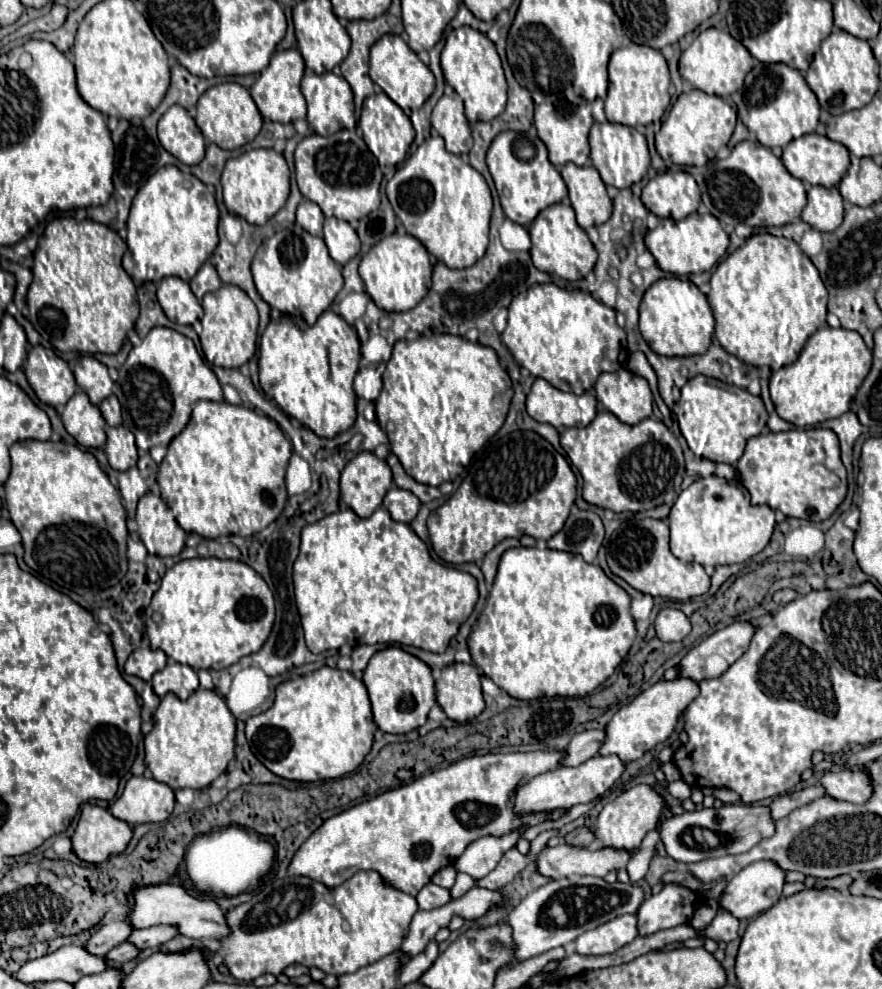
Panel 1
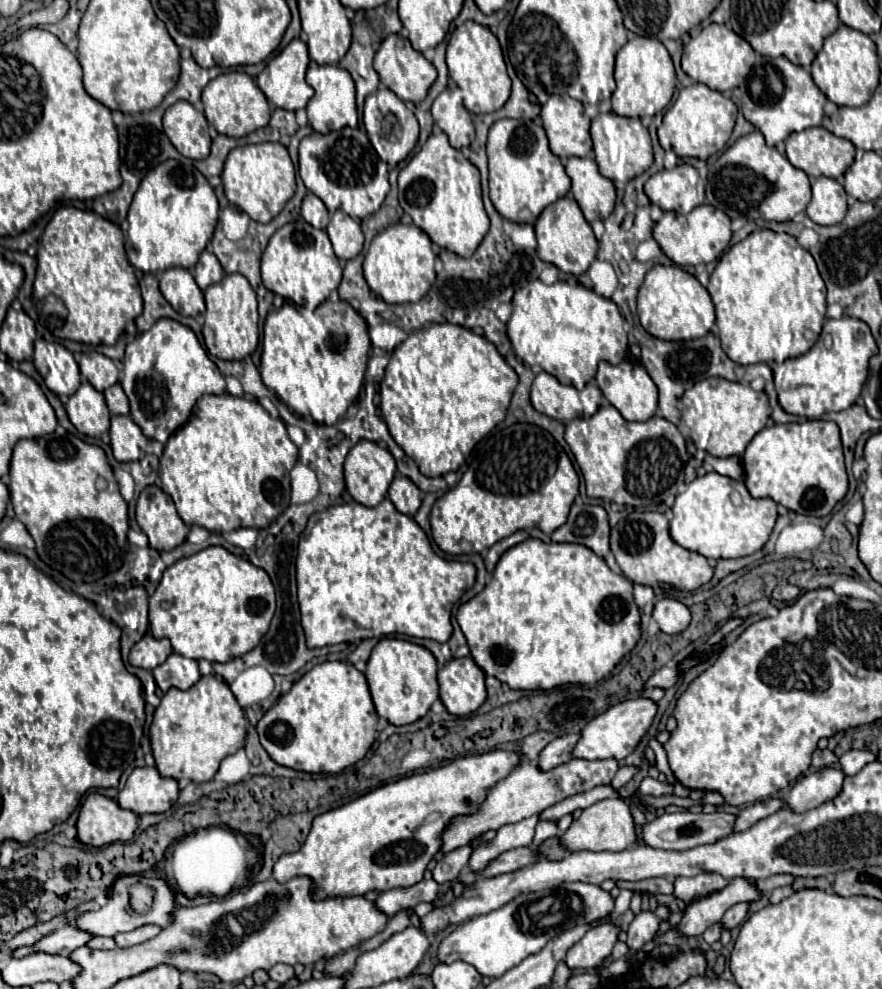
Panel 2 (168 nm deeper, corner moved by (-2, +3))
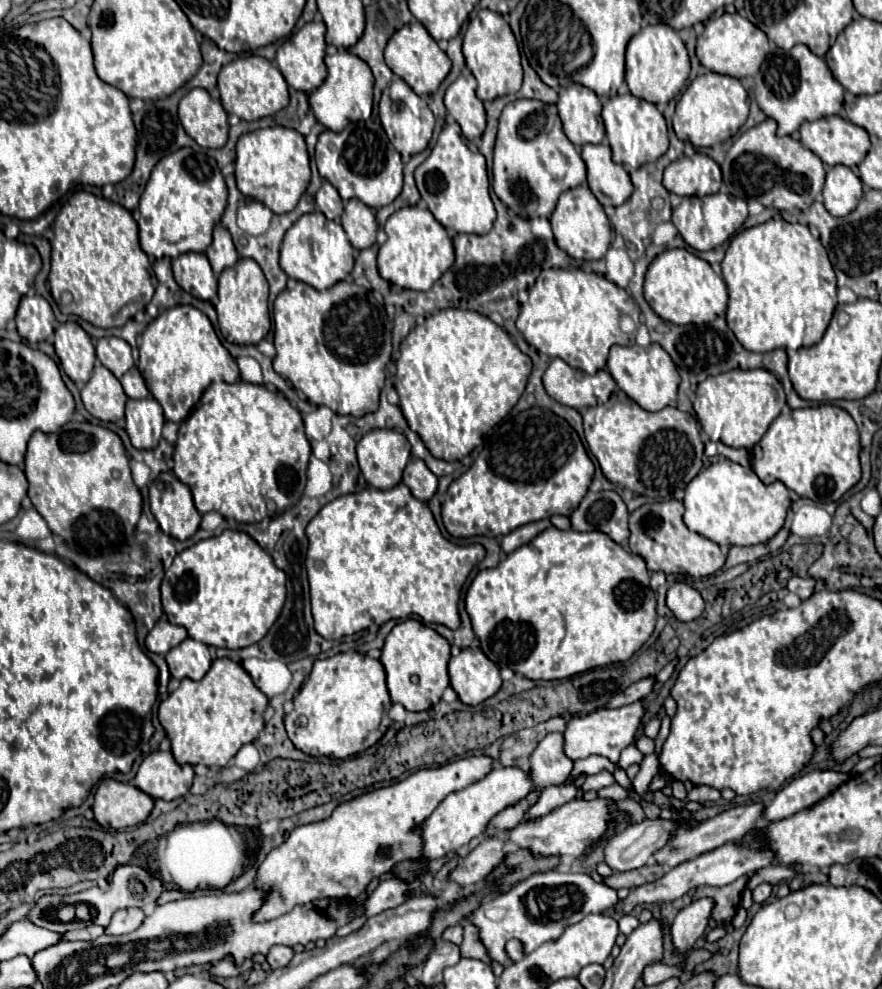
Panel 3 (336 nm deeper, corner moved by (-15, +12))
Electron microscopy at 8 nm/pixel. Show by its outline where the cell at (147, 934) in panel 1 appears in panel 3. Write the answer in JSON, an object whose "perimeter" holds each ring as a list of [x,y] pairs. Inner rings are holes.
{"perimeter":[[[126,908],[116,912],[116,916],[112,916],[112,924],[108,924],[106,932],[112,936],[120,936],[120,934],[130,934],[134,930],[138,930],[144,922],[144,912],[140,908]]]}

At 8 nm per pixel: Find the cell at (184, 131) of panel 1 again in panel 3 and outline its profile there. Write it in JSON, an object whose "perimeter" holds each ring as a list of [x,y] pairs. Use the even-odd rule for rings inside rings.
{"perimeter":[[[192,88],[180,100],[178,118],[202,148],[222,148],[228,140],[228,114],[204,88]]]}

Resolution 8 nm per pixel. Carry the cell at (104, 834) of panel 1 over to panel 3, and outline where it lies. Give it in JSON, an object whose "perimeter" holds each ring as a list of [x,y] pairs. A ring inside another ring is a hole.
{"perimeter":[[[106,778],[94,794],[94,818],[104,830],[122,830],[142,824],[154,808],[154,800],[132,784]]]}

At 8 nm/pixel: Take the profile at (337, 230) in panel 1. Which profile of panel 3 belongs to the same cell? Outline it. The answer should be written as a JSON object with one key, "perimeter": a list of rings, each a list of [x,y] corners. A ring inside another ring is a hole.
{"perimeter":[[[348,200],[342,214],[342,228],[348,234],[348,240],[354,248],[364,250],[376,242],[378,224],[374,212],[360,200]]]}

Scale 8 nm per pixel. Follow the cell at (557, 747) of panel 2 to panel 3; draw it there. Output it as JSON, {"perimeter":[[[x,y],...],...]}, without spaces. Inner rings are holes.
{"perimeter":[[[548,734],[530,756],[532,780],[538,788],[562,784],[572,770],[572,760],[564,752],[564,736]]]}

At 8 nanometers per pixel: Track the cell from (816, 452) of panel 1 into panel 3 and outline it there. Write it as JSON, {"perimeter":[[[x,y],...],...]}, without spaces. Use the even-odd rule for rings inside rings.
{"perimeter":[[[830,404],[780,414],[752,450],[752,468],[764,484],[782,482],[818,504],[838,502],[860,480],[860,436],[846,410]]]}

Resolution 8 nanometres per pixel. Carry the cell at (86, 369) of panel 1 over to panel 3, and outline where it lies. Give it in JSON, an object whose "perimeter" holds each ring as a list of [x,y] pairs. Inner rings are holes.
{"perimeter":[[[100,338],[96,342],[96,358],[116,376],[124,376],[124,372],[128,372],[134,366],[132,360],[132,352],[128,342],[124,342],[122,338]]]}

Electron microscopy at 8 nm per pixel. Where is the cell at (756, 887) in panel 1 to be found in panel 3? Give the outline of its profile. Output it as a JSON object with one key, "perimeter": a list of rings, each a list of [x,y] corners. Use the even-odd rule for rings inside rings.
{"perimeter":[[[698,898],[690,906],[678,912],[672,924],[672,944],[682,954],[692,948],[692,944],[706,932],[706,926],[712,918],[714,900],[712,898]]]}

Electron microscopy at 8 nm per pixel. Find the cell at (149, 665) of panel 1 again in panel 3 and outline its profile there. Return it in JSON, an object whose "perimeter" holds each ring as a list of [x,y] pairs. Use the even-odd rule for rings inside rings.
{"perimeter":[[[158,620],[156,626],[146,636],[146,648],[154,654],[166,654],[176,648],[182,640],[186,640],[188,632],[180,626],[170,624],[168,620]]]}

